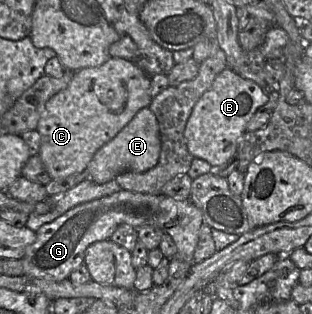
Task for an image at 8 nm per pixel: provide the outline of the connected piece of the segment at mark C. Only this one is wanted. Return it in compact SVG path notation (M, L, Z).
M109 58L98 67L76 71L68 86L51 97L39 119L36 130L41 136L38 155L52 180L83 172L95 153L112 140L144 107L152 102L151 76L123 58Z

